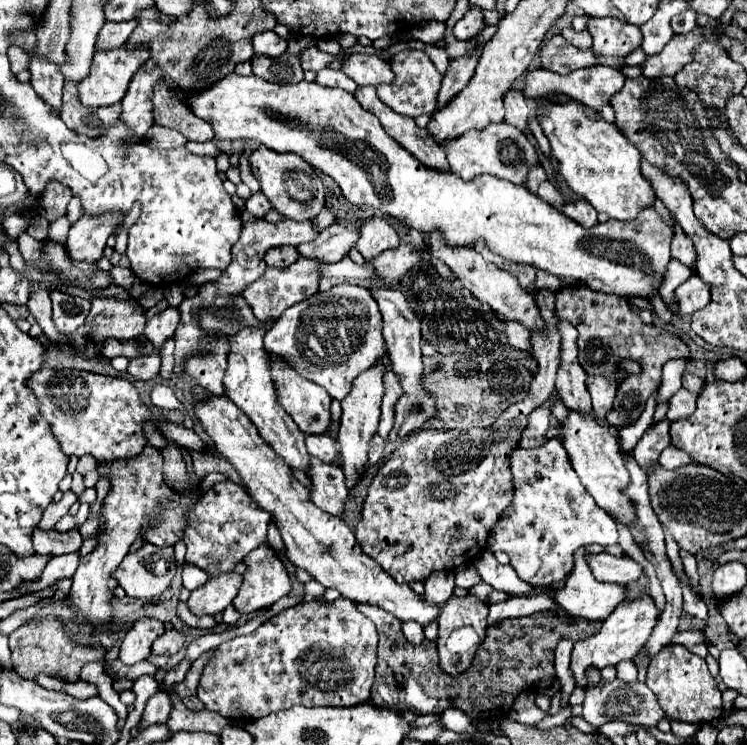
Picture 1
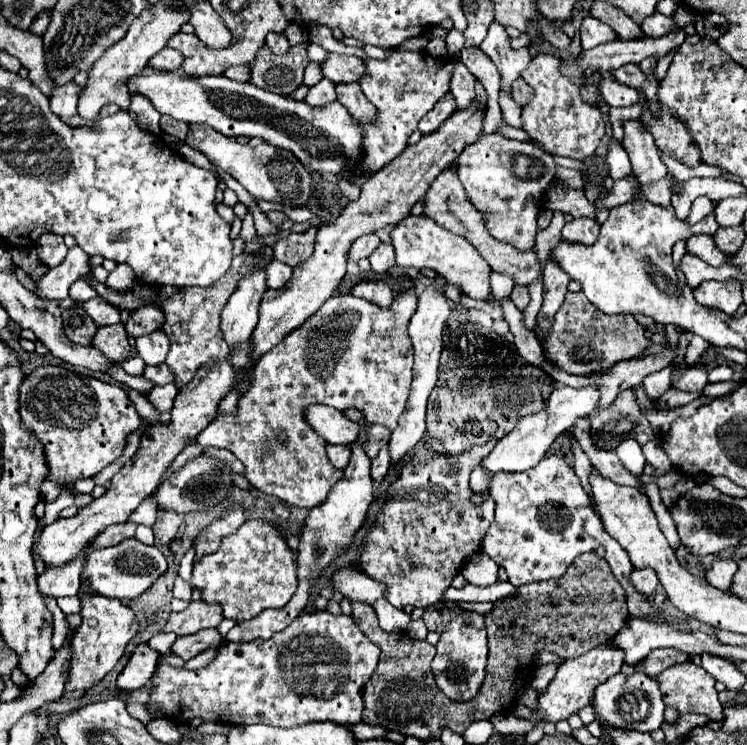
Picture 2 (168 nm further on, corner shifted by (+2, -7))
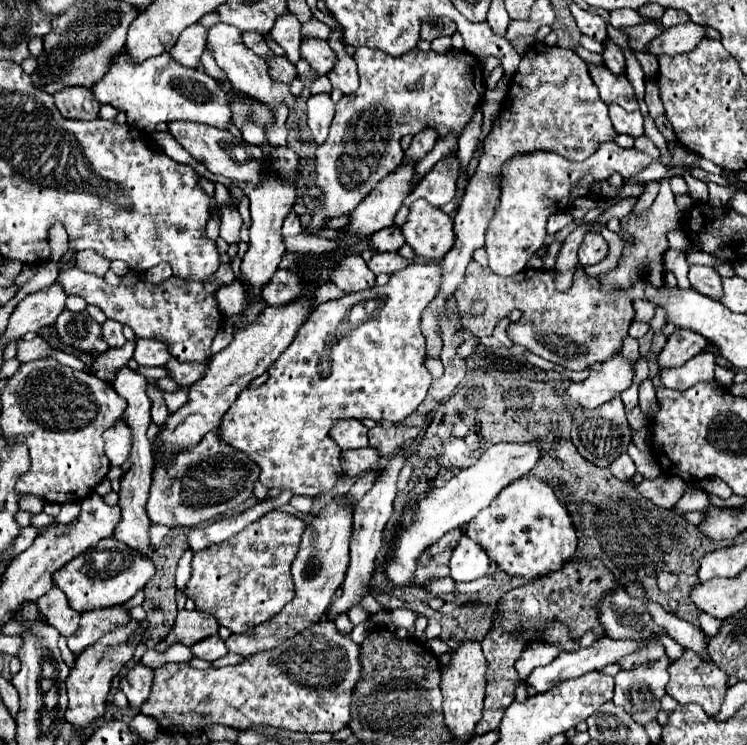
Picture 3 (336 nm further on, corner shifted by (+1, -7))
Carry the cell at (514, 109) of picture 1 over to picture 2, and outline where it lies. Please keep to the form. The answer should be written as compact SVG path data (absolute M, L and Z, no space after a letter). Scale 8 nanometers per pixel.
M497 22L491 24L487 38L479 46L499 68L501 74L501 92L511 96L511 86L513 82L521 76L521 72L527 68L531 62L531 54L525 50L513 50L509 44L509 36L505 28Z

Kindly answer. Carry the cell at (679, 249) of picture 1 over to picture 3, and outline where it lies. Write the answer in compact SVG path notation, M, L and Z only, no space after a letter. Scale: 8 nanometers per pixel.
M690 266L690 284L712 300L720 300L722 296L722 278L712 266Z

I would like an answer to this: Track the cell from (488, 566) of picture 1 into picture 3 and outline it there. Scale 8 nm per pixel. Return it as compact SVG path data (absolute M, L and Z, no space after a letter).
M464 534L456 542L456 548L452 550L448 566L450 566L450 578L454 582L470 582L488 574L490 560L486 552L480 548L480 544L476 544Z

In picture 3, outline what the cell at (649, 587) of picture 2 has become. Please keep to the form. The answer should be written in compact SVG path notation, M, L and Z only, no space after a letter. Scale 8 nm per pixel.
M662 572L658 574L658 586L662 592L670 592L674 590L678 584L678 576L676 574L670 574L670 572Z

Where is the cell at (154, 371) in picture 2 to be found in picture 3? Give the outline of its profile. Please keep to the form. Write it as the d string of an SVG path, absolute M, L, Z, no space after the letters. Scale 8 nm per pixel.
M170 358L166 368L170 370L172 380L176 380L180 386L190 386L196 380L200 380L200 376L204 376L204 368L208 368L208 360L204 360L200 364L180 364Z

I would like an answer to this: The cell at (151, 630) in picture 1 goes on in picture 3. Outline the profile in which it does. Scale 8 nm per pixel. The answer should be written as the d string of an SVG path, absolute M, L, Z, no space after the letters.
M136 664L134 670L130 670L126 678L122 678L120 688L126 694L130 708L140 708L144 704L144 700L148 700L152 678L154 678L154 670L146 668L142 664Z

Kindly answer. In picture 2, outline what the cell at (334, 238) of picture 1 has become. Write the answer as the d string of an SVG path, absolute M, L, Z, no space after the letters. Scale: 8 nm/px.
M367 234L367 236L361 236L359 240L355 240L351 244L351 252L349 252L349 262L359 262L361 258L369 256L375 248L379 246L379 238L375 234Z

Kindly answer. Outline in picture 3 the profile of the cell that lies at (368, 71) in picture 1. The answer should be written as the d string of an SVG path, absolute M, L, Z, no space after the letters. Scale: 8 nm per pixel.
M304 36L300 46L300 58L304 58L318 74L328 74L336 62L332 48L326 40Z

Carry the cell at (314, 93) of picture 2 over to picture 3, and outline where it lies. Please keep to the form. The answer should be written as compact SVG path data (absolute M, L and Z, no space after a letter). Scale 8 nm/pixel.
M314 94L306 102L306 112L308 112L308 126L314 134L314 144L320 146L324 144L328 136L330 122L334 118L334 102L330 94Z

